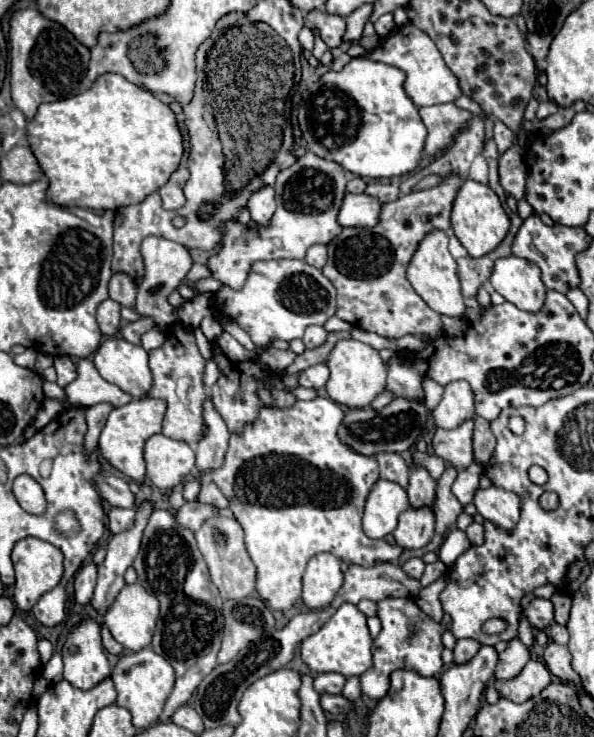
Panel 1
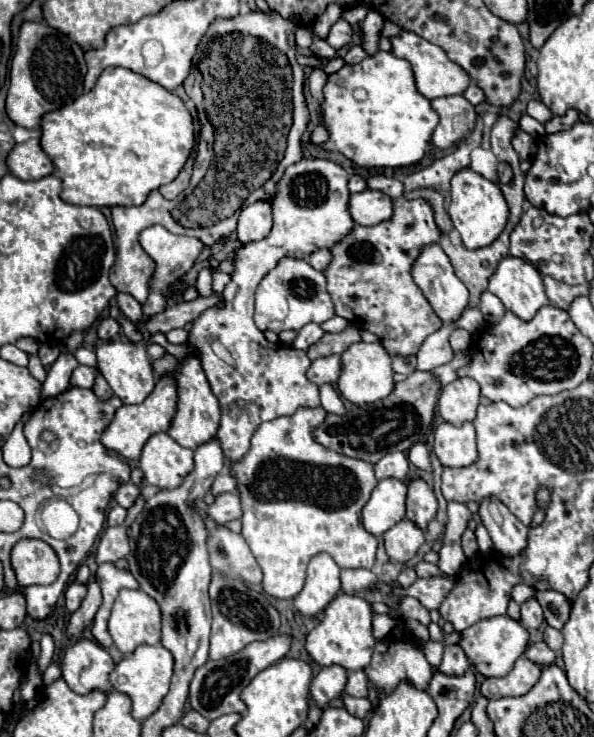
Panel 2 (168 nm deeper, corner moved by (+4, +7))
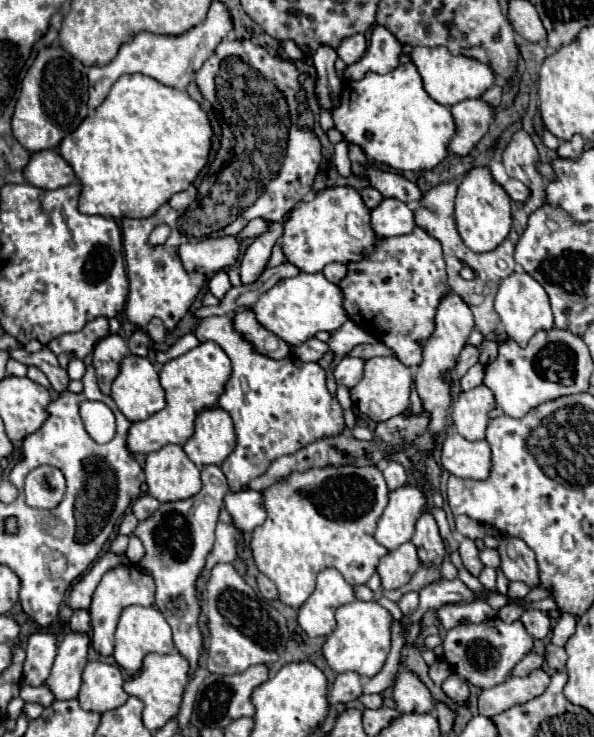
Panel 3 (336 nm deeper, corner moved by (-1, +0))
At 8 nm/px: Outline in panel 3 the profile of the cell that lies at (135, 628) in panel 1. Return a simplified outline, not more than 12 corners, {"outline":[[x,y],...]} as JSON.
{"outline":[[156,607],[122,611],[114,659],[140,671],[148,653],[174,649],[172,629]]}

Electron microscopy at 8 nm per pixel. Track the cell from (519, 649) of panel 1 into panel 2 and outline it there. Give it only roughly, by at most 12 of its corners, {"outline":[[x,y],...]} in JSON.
{"outline":[[509,616],[463,630],[459,644],[487,678],[507,676],[527,650]]}

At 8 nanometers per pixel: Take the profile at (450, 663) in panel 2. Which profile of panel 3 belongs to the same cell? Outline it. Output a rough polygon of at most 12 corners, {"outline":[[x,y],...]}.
{"outline":[[456,673],[444,681],[442,691],[456,705],[470,697],[468,683]]}

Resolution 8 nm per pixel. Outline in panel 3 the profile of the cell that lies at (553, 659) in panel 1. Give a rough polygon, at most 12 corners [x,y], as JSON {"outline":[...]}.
{"outline":[[536,653],[526,657],[512,669],[510,675],[524,677],[540,669],[544,657]]}

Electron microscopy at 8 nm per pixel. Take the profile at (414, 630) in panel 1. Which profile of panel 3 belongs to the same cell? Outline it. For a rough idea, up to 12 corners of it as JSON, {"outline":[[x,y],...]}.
{"outline":[[410,671],[396,675],[402,713],[432,713],[426,685]]}

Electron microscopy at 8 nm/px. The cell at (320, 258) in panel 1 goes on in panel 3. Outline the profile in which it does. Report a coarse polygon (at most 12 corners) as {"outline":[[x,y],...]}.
{"outline":[[342,263],[324,267],[324,277],[332,283],[340,283],[348,271]]}

